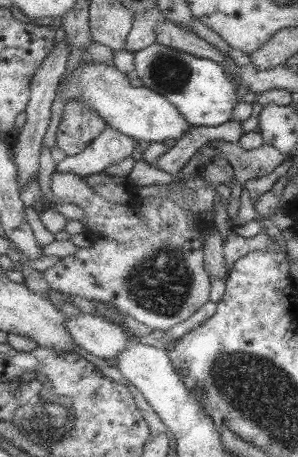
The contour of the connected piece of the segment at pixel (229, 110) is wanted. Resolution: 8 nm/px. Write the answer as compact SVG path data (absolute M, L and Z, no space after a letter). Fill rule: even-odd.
M158 42L136 52L135 62L135 75L144 81L144 85L166 95L191 124L221 126L233 120L233 112L240 102L238 86L222 64Z

